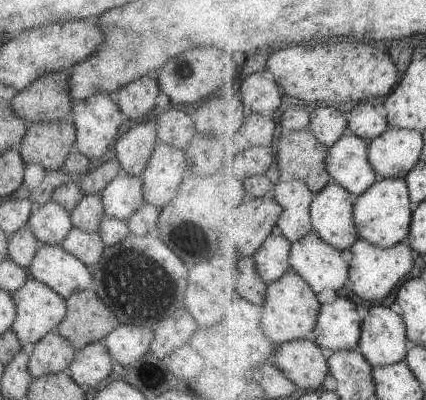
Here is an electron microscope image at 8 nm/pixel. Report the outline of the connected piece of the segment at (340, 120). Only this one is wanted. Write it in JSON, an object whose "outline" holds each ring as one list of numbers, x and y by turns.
{"outline":[[317,106,313,108,310,130,322,143,330,147,348,132,347,118,347,114,341,114,333,107]]}

